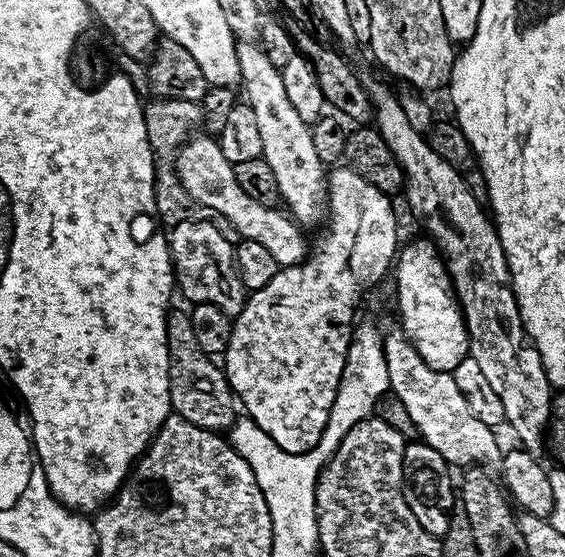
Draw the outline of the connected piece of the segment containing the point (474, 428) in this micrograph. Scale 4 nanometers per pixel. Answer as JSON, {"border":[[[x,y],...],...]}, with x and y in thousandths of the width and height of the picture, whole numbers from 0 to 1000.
{"border":[[[696,589],[680,600],[680,637],[688,702],[719,725],[719,740],[726,740],[726,754],[733,754],[736,763],[736,779],[761,797],[768,811],[781,815],[795,838],[827,840],[871,828],[876,831],[887,820],[888,806],[878,795],[880,774],[853,761],[853,754],[832,740],[825,711],[811,704],[811,689],[804,689],[795,666],[770,664],[750,652],[713,592]]]}

